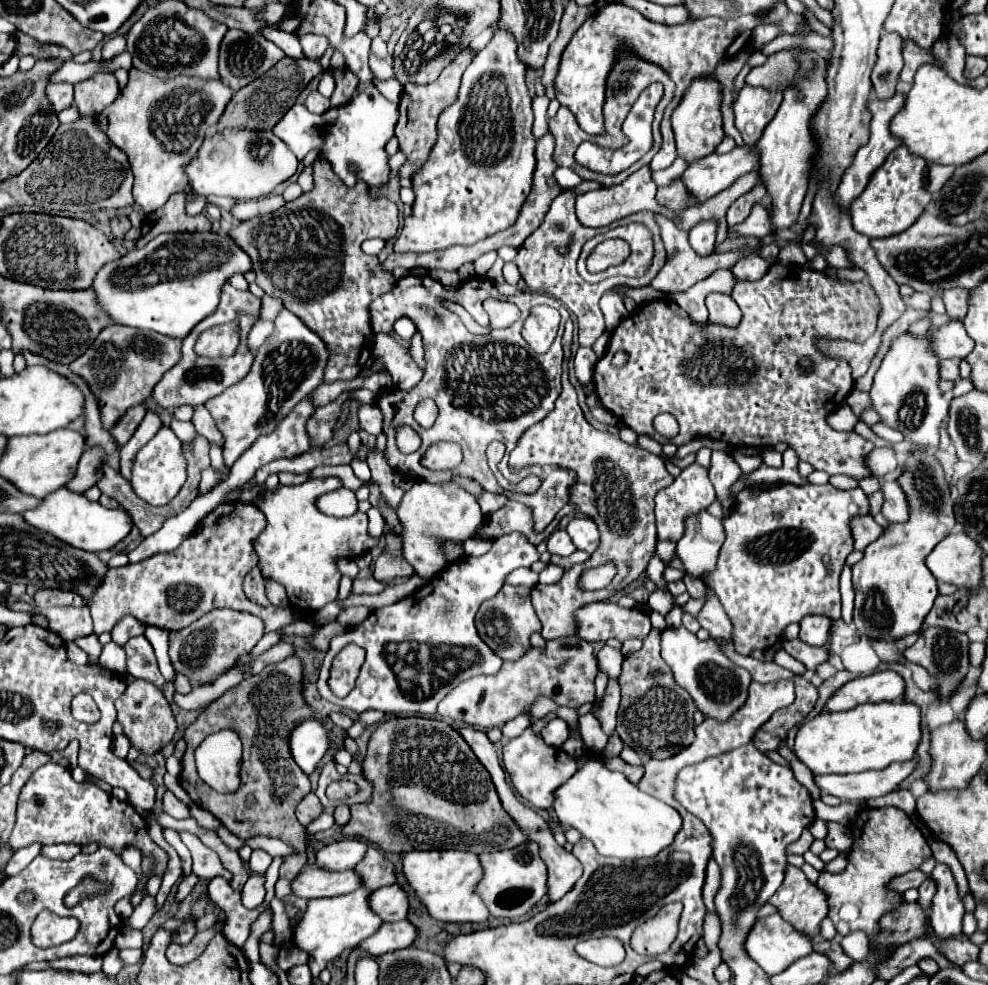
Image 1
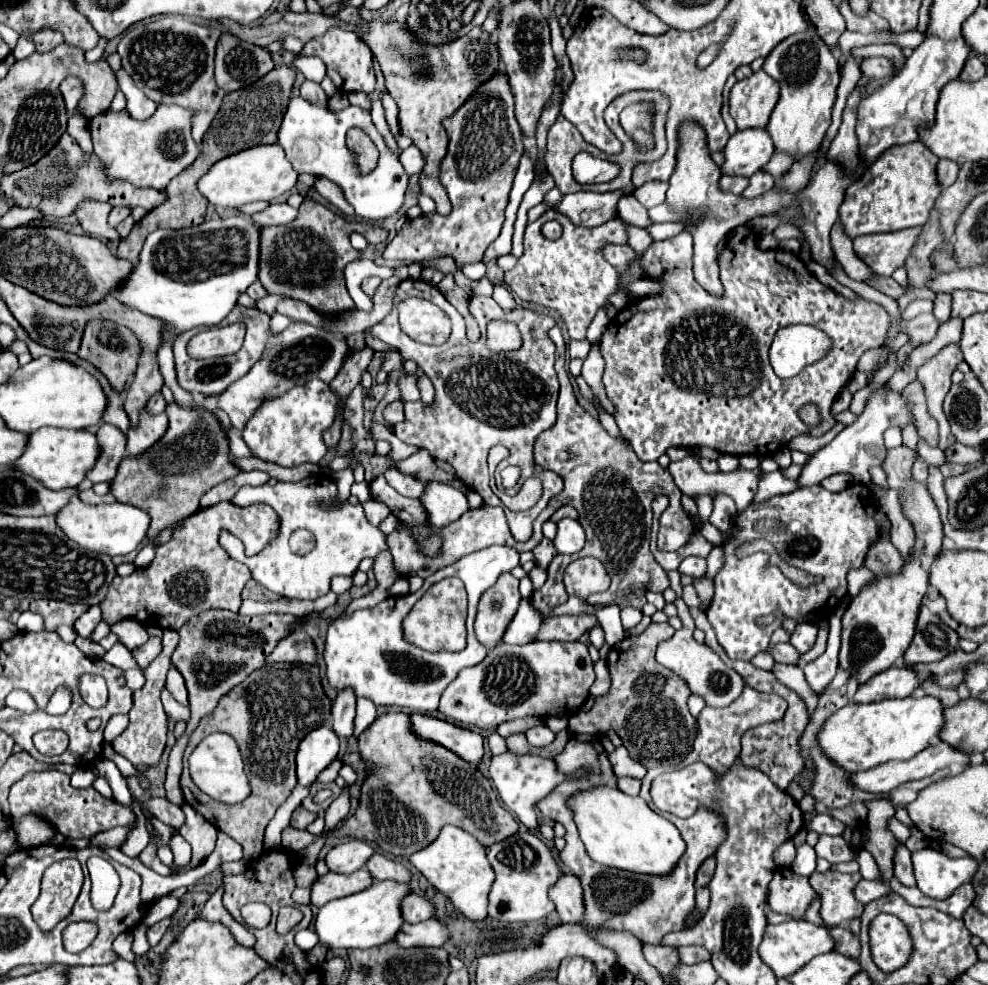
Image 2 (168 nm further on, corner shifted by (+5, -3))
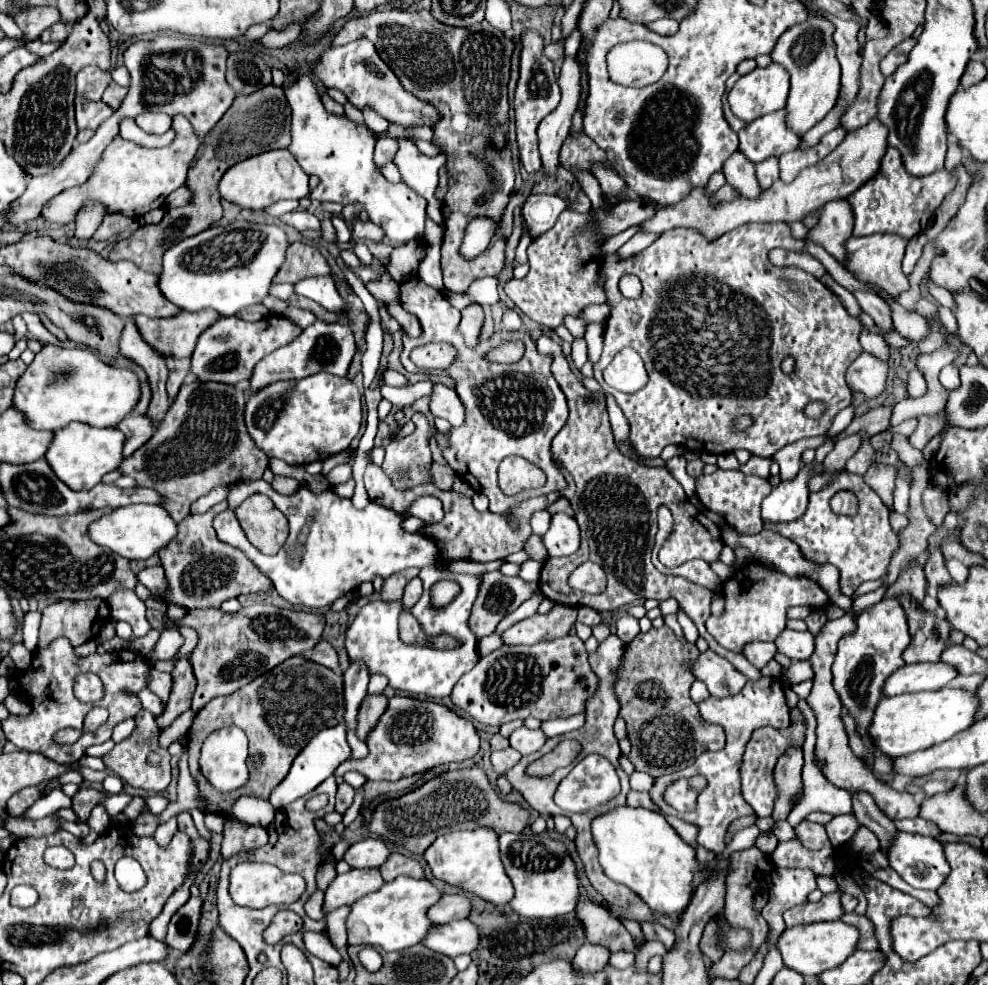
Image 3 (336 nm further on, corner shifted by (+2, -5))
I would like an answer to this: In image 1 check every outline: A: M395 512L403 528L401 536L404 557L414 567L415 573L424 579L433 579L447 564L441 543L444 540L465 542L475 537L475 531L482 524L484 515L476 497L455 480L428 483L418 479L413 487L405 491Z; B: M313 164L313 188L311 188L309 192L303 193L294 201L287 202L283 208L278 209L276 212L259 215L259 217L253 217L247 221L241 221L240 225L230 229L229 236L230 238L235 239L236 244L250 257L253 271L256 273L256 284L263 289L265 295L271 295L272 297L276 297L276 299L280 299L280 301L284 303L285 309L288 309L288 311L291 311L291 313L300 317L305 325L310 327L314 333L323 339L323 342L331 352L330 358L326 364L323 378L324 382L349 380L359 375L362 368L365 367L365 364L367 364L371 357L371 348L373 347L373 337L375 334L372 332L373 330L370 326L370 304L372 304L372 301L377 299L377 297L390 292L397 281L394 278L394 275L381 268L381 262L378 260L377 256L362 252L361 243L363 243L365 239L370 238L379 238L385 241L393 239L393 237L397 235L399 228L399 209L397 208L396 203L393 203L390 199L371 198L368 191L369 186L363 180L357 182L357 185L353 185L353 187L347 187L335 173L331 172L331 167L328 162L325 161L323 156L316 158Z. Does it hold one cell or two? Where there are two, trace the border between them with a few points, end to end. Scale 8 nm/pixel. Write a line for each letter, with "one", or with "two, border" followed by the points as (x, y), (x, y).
A: one
B: one

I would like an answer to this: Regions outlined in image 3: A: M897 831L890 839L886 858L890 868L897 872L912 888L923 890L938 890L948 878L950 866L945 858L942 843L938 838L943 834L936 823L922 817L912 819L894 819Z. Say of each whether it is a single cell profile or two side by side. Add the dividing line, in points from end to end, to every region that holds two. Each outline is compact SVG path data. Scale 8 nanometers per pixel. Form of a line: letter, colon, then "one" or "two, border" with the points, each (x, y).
A: two, border (897, 830), (907, 830), (933, 836), (937, 839)

